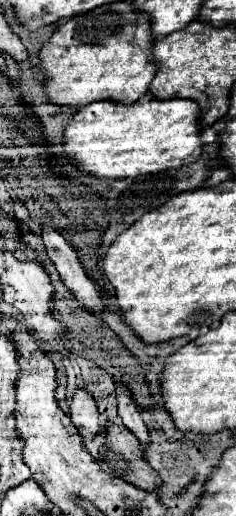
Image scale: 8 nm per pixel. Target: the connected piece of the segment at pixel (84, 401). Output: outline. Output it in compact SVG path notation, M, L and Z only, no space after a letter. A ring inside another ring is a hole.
M78 389L70 403L70 419L84 437L92 437L100 431L100 411L96 399L86 389Z

